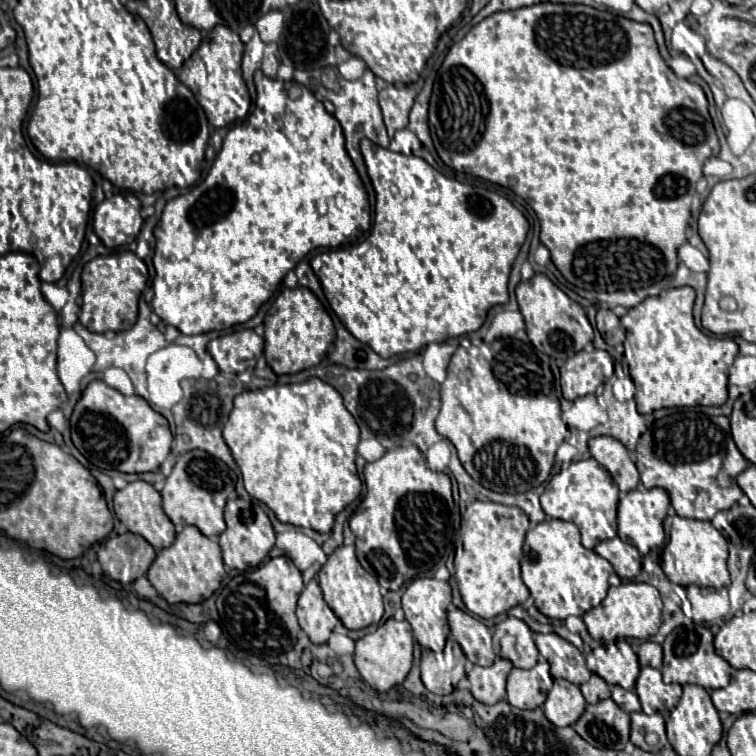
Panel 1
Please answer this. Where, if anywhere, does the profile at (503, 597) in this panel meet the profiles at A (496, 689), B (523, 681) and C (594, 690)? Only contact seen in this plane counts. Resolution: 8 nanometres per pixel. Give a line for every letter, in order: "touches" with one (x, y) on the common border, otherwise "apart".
A: apart
B: apart
C: apart

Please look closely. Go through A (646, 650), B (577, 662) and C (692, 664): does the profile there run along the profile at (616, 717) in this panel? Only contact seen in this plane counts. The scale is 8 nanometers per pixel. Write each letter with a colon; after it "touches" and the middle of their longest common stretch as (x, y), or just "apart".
A: apart
B: apart
C: apart

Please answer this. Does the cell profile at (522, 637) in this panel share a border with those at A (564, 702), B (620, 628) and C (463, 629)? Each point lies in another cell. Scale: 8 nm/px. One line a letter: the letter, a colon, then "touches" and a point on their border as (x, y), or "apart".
A: apart
B: apart
C: touches (492, 643)

